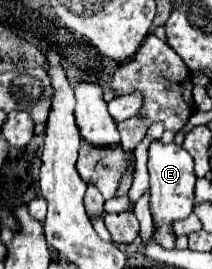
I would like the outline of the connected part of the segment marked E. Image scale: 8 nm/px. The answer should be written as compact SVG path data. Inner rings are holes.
M152 140L148 148L148 172L150 172L150 212L154 218L152 242L160 244L166 250L176 246L174 222L184 220L192 214L194 208L194 158L176 144L162 144Z

